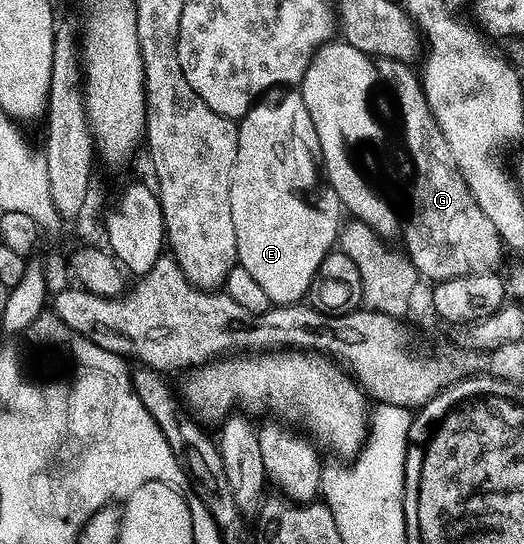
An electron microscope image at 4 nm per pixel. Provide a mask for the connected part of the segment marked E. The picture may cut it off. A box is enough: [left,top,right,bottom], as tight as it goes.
[230,88,338,306]

